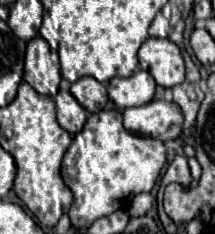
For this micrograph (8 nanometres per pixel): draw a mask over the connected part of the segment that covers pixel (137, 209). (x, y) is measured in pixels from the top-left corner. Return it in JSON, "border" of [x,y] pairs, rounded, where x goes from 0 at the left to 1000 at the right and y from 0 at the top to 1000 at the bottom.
{"border":[[[688,821],[633,829],[623,855],[614,855],[614,872],[605,872],[595,915],[605,915],[605,923],[660,923],[660,915],[679,915],[679,906],[707,889],[707,872],[716,872],[716,846],[707,846]]]}

